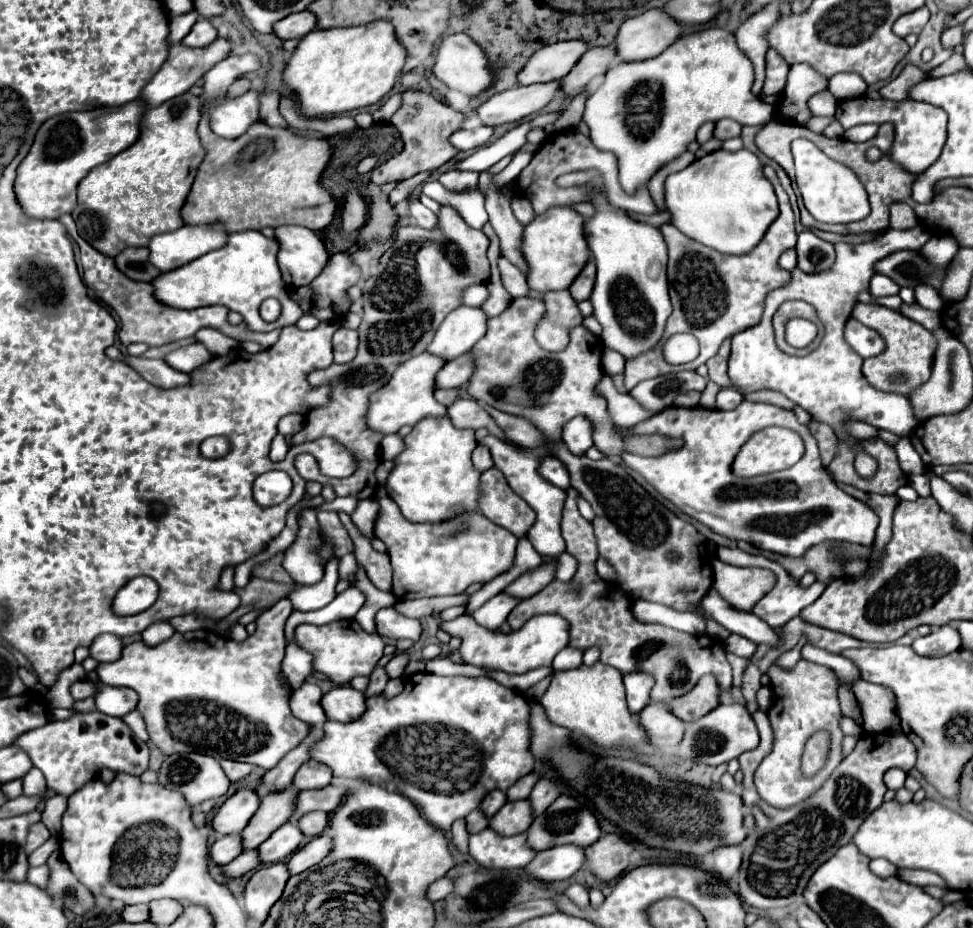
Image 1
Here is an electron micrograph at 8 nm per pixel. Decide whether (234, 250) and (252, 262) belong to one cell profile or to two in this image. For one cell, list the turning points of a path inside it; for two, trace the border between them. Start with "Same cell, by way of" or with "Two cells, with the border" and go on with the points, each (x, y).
Same cell, by way of (252, 264)

